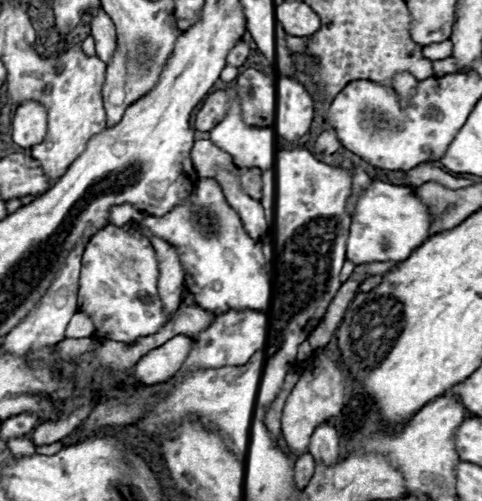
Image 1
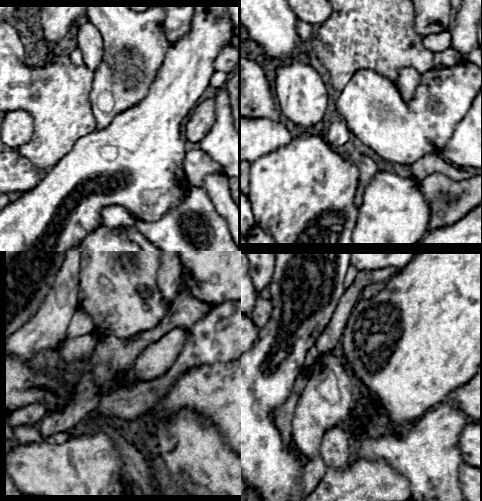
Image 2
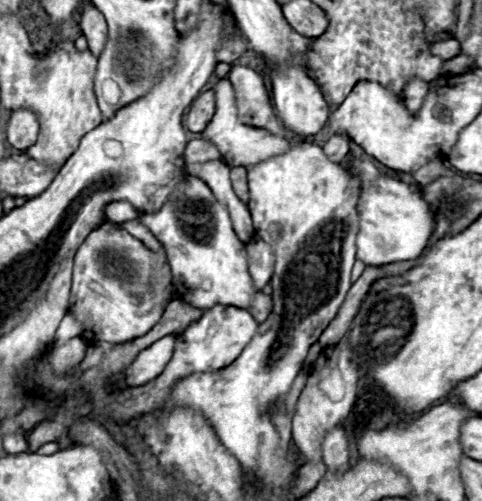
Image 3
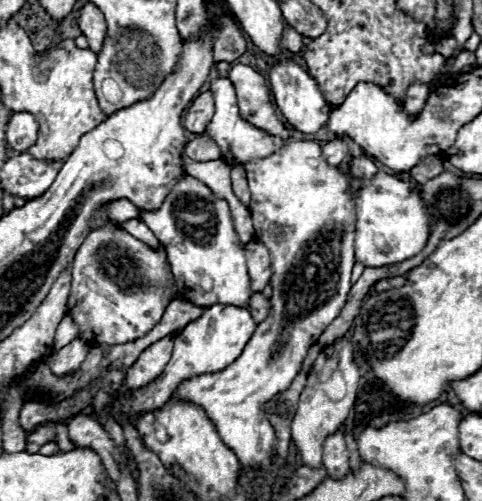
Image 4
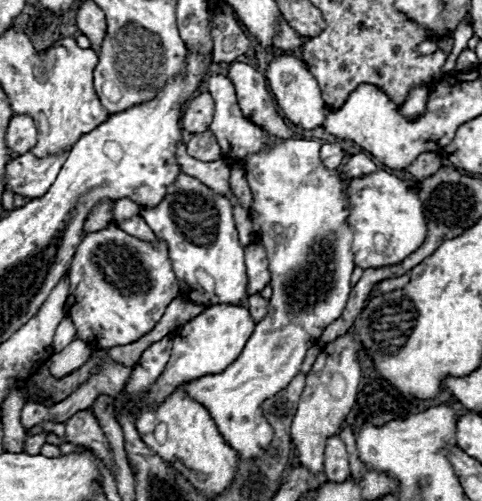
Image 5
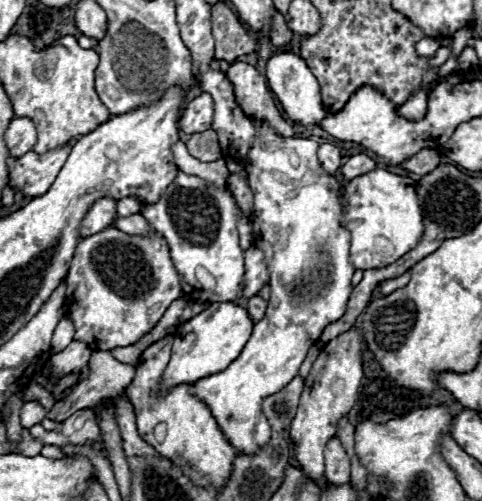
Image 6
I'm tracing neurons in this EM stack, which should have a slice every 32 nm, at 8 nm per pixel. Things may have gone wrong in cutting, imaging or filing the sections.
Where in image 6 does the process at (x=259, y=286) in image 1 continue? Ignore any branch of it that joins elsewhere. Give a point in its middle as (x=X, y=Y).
(x=200, y=222)

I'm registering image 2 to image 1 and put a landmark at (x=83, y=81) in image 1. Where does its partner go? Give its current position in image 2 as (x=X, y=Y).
(x=71, y=90)

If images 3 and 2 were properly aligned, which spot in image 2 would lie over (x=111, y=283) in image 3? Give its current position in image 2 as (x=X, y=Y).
(x=120, y=277)

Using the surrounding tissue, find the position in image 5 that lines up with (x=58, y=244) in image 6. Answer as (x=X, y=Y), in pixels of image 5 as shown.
(x=58, y=244)

